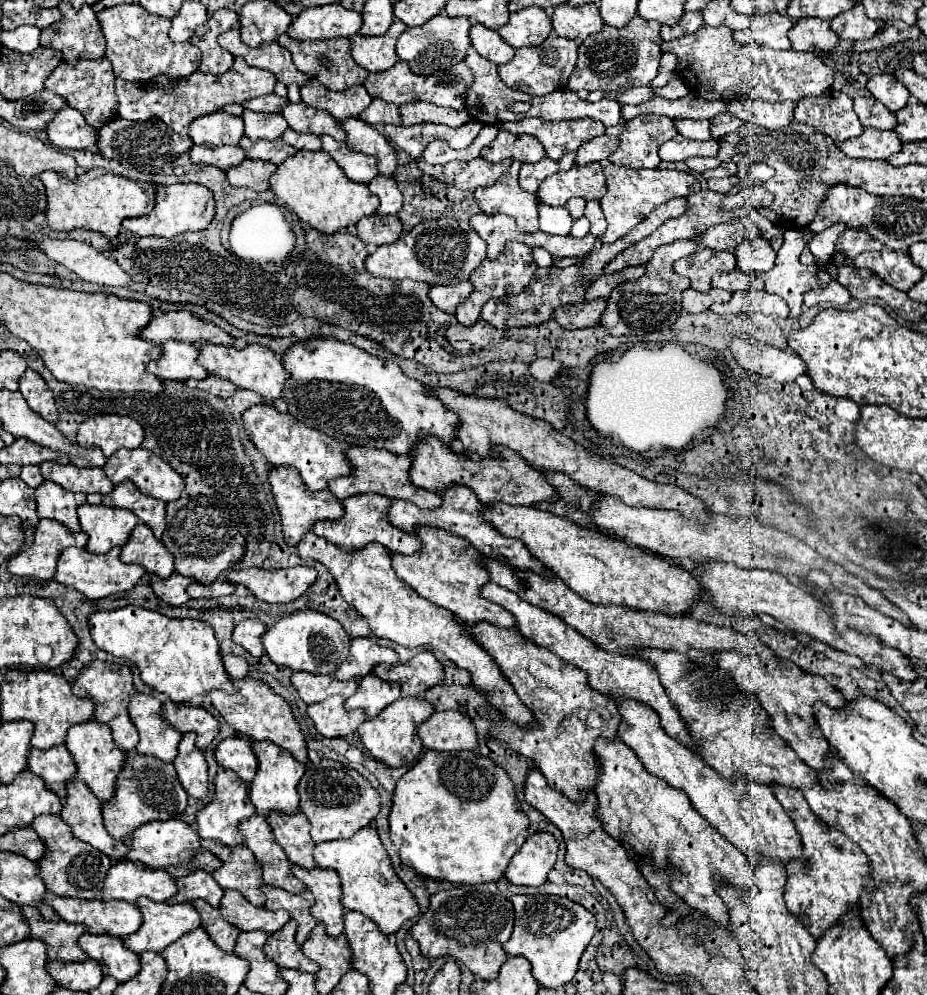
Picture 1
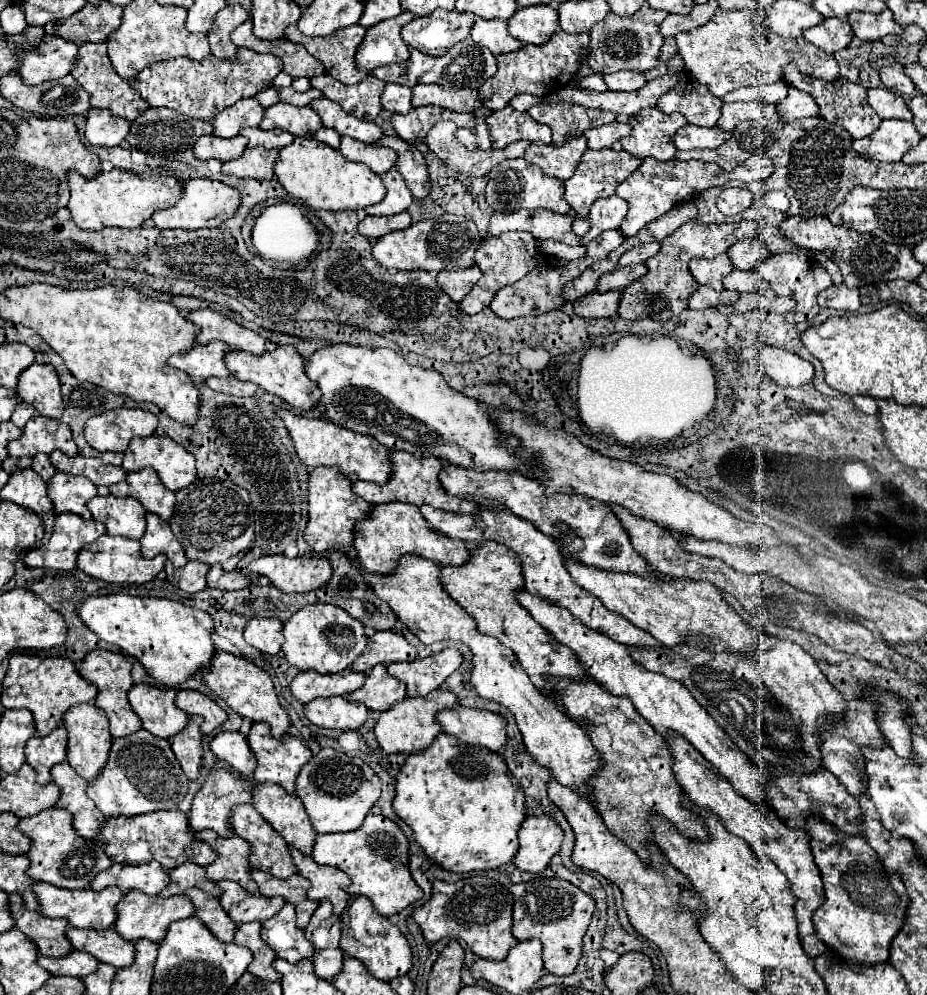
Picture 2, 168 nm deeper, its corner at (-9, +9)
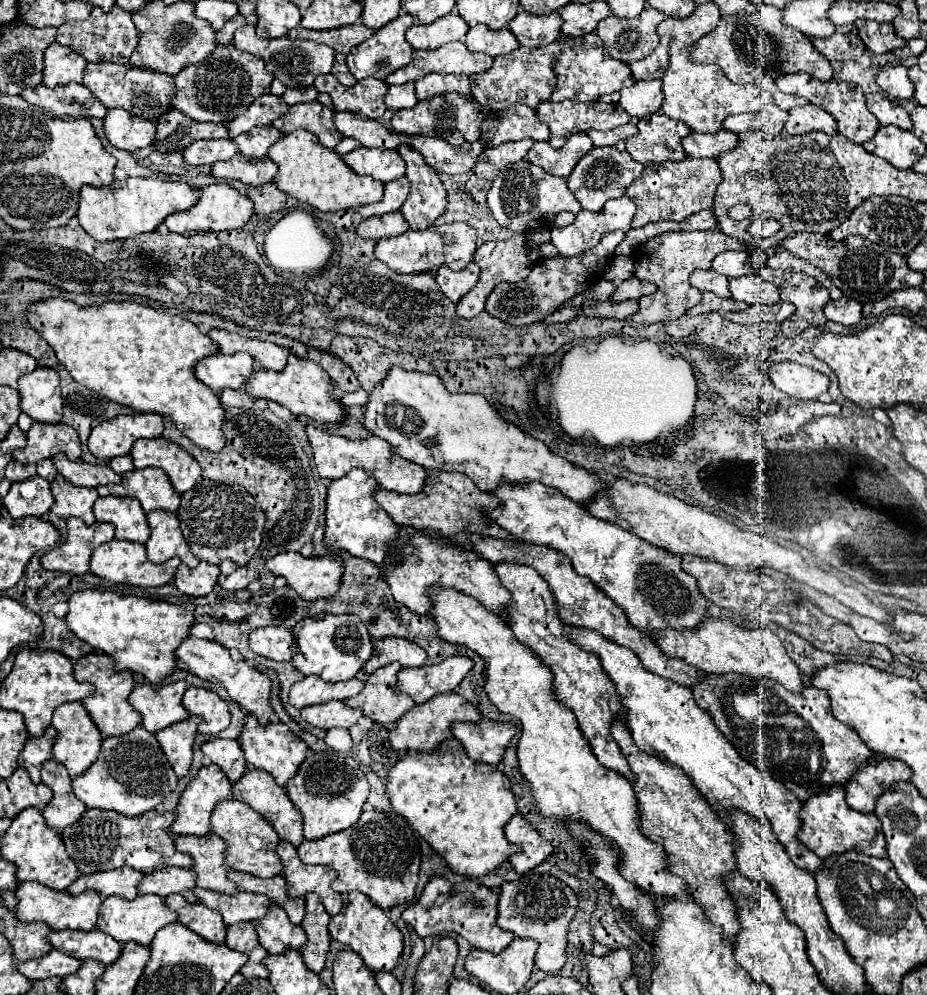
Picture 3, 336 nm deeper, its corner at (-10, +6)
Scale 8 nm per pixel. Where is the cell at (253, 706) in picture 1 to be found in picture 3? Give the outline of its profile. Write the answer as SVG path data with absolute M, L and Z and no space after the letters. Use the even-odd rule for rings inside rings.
M188 635L182 645L176 649L176 659L180 659L186 665L188 673L194 673L210 683L220 683L222 687L226 687L228 695L240 705L244 707L248 713L256 715L256 719L260 721L260 725L268 725L270 723L270 715L272 715L272 705L270 705L270 679L260 673L256 667L248 665L244 659L234 661L228 653L226 647L222 647L216 641L208 641L208 639L198 639L194 635Z

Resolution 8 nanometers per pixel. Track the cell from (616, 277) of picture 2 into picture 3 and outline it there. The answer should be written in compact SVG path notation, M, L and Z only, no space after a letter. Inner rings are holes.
M630 277L626 281L622 281L614 295L612 295L612 301L628 301L628 299L640 299L644 295L652 295L656 293L656 285L650 283L650 281L640 281L636 277Z

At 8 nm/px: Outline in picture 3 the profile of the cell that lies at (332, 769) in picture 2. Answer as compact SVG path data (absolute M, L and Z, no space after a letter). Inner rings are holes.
M308 751L300 771L286 785L286 795L302 813L304 839L320 839L354 825L362 813L362 805L370 793L370 785L352 757L328 751Z

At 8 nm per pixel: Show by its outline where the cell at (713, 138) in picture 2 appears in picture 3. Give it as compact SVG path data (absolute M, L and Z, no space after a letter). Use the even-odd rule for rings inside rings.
M718 131L714 135L702 135L702 133L690 133L690 137L686 137L682 141L684 151L690 157L712 157L716 159L718 155L732 151L738 145L738 135L732 131Z

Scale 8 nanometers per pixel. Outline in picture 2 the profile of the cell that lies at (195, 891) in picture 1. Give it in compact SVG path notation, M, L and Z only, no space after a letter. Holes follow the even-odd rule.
M185 862L183 866L177 866L173 868L171 872L171 884L159 894L163 898L169 898L169 896L177 896L177 894L185 894L187 888L191 886L197 886L201 890L205 890L207 894L211 896L217 896L221 894L217 882L211 882L207 876L205 876L205 868L203 866L195 866L193 862Z

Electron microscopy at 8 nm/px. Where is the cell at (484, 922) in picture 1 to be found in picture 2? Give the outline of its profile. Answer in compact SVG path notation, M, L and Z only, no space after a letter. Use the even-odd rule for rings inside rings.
M471 876L457 880L453 884L437 880L433 884L431 900L413 912L413 920L421 926L427 944L435 944L443 938L463 940L475 956L487 960L503 960L507 958L509 950L517 944L517 940L511 934L513 926L511 914L513 894L507 886L491 878Z

